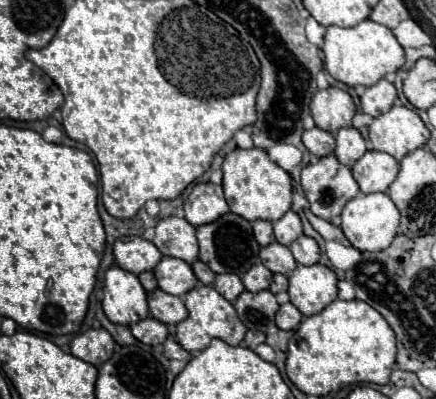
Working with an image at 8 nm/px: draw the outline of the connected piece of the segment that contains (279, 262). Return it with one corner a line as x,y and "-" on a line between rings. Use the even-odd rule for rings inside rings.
271,243
267,247
261,247
261,261
273,273
283,273
283,275
289,275
297,267
297,261
289,251
289,247
281,243

